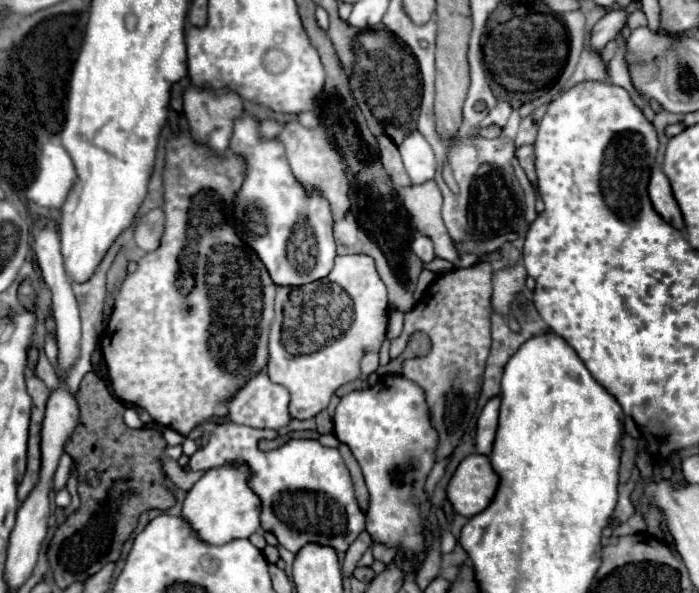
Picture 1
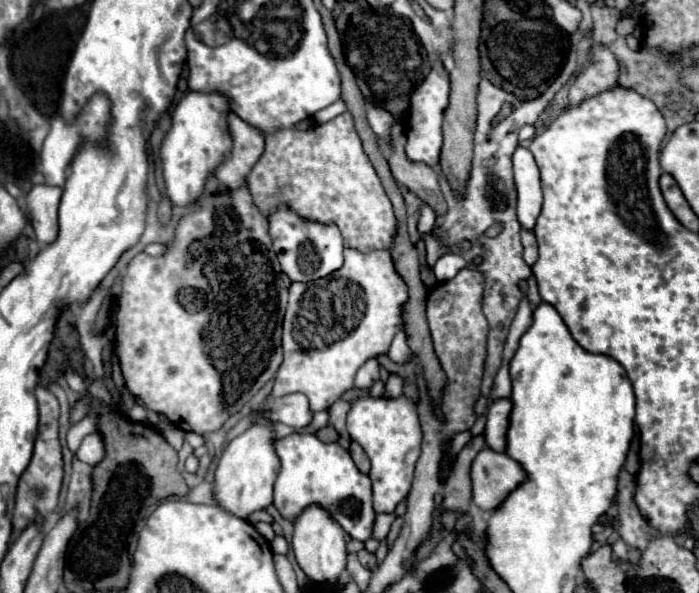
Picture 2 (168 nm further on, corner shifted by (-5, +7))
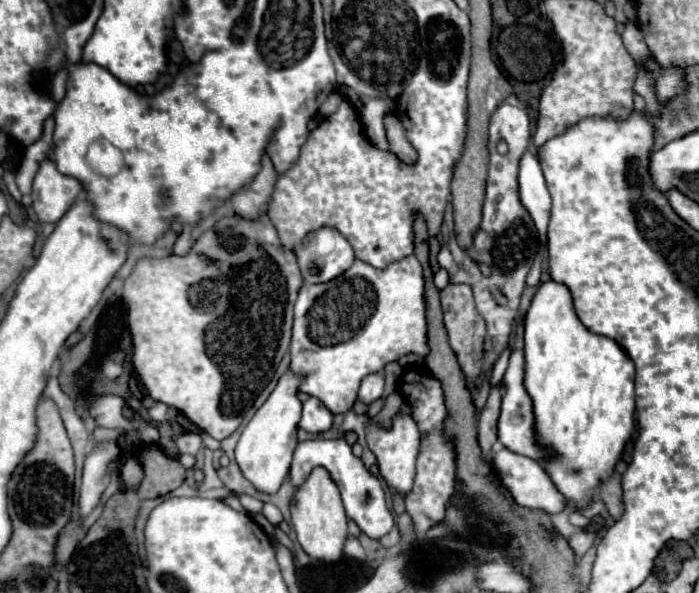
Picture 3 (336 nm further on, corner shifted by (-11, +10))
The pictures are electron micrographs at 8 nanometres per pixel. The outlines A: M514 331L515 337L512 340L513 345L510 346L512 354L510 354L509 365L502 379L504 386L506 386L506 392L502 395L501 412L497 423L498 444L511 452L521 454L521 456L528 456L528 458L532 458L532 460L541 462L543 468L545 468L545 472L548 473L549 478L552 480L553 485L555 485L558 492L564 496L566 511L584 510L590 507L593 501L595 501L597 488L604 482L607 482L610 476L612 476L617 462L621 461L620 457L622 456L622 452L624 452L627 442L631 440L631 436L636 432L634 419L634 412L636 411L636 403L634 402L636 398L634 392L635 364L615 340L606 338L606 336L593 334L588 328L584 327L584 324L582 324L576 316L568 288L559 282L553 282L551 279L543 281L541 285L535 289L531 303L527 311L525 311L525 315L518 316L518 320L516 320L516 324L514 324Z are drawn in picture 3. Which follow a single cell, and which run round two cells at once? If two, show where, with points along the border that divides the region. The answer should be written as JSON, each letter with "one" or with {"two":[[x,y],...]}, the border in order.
{"A":{"two":[[524,316],[522,382],[531,400],[534,440],[549,452],[542,463]]}}

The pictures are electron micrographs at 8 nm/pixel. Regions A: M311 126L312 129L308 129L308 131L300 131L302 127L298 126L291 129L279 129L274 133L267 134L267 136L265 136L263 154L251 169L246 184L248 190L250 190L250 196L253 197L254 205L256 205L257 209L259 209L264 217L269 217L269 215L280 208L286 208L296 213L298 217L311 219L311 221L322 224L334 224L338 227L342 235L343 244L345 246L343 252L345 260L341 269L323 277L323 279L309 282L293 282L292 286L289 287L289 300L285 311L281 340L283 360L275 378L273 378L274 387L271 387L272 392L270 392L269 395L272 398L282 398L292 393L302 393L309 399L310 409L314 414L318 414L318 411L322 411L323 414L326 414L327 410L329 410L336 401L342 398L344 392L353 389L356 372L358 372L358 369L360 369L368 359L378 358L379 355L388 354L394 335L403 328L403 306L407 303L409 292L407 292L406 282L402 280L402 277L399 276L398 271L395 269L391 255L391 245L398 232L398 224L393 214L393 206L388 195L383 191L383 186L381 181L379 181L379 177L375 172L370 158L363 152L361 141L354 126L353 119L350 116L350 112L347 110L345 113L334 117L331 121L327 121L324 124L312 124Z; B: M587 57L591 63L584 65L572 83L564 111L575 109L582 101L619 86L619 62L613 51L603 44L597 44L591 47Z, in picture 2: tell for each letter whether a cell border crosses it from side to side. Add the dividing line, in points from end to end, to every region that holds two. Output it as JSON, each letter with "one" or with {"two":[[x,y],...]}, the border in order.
{"A":{"two":[[345,248],[356,248],[362,252],[376,249],[390,250]]},"B":"one"}

